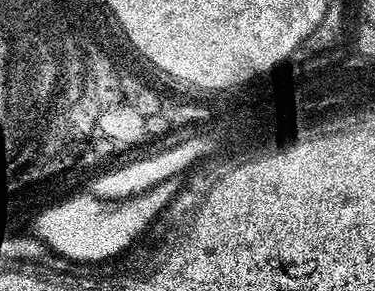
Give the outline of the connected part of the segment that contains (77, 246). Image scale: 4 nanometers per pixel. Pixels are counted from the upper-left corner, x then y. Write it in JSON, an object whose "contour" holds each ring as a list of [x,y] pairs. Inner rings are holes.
{"contour":[[[86,182],[78,195],[73,195],[70,199],[65,199],[62,202],[60,200],[56,204],[55,210],[44,213],[44,226],[49,238],[49,247],[55,247],[53,243],[61,243],[61,245],[65,243],[67,245],[67,259],[77,257],[79,261],[87,261],[87,253],[109,255],[133,239],[133,235],[155,215],[157,207],[161,207],[165,195],[167,193],[161,187],[143,199],[127,201],[125,211],[110,211],[110,203],[99,205],[97,191],[89,182]]]}

